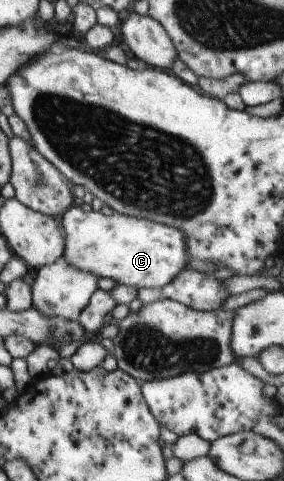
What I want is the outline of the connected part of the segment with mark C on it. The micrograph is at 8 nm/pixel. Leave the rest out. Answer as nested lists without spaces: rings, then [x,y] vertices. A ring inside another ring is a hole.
[[[77,207],[67,208],[58,221],[64,237],[61,260],[72,268],[92,273],[96,278],[111,279],[116,284],[157,289],[185,271],[183,262],[189,260],[184,250],[184,236],[177,228],[165,224],[117,212],[111,215],[93,210],[83,212]]]

